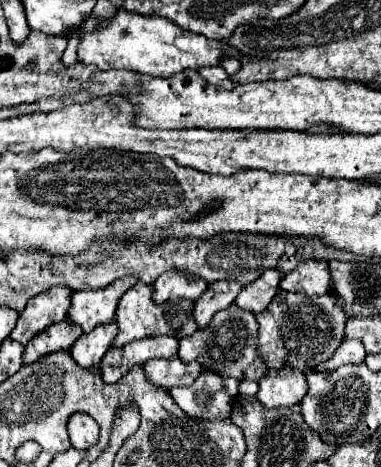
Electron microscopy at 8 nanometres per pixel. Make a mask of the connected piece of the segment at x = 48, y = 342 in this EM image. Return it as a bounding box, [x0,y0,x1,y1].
[23,319,83,363]

